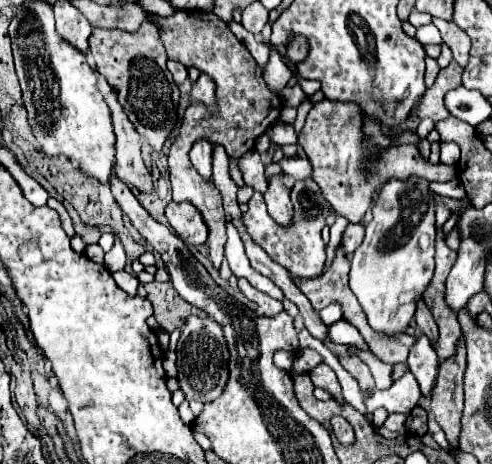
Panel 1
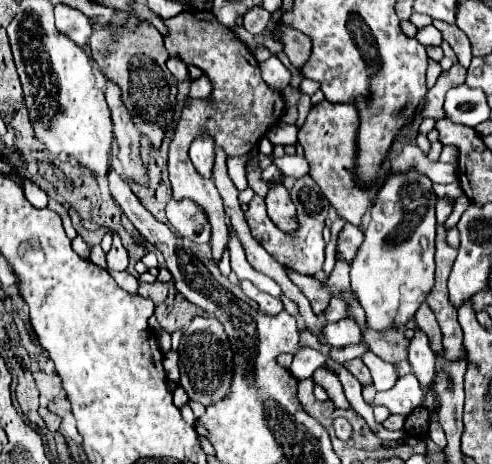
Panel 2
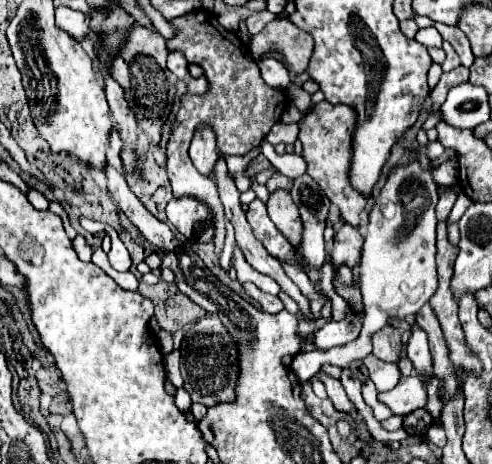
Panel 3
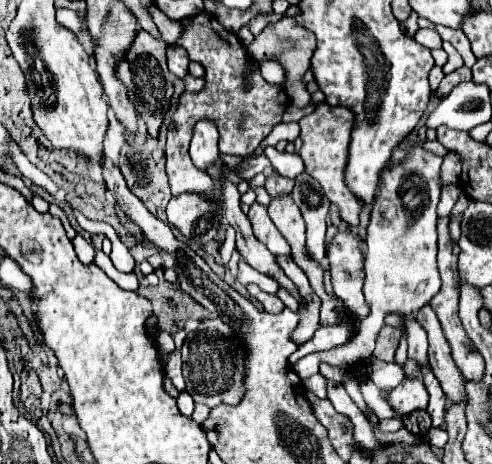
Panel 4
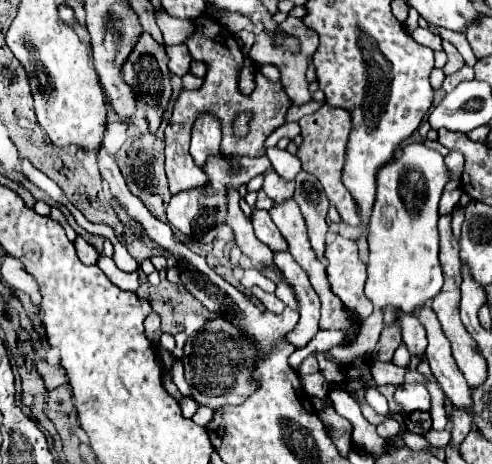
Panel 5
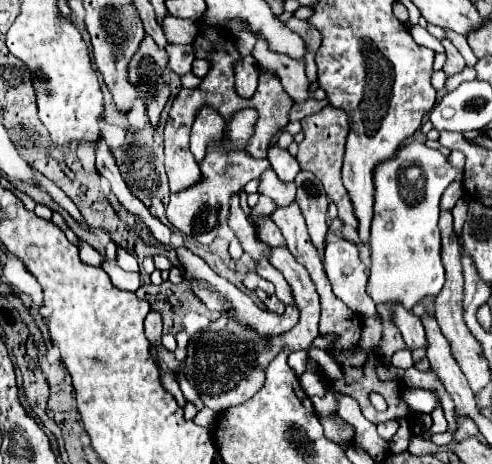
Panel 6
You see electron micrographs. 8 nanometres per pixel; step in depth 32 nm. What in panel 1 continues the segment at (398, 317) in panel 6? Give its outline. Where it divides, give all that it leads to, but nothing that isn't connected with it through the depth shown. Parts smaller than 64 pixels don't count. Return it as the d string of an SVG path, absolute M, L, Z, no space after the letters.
M424 334L412 344L410 356L408 356L408 366L418 380L422 394L428 396L434 388L434 380L436 380L436 372L438 372L438 356L436 356L430 340Z

